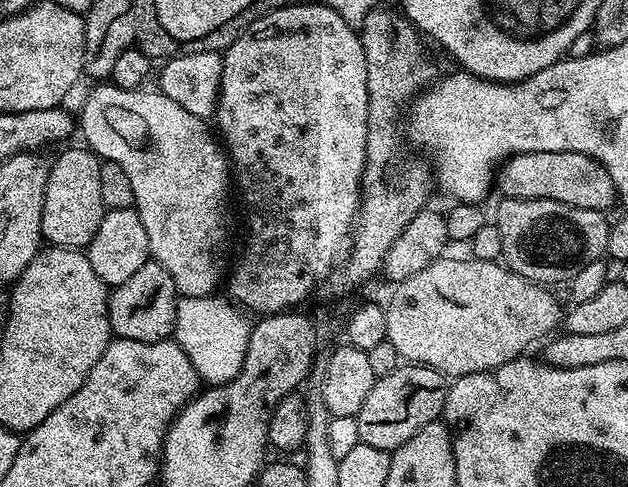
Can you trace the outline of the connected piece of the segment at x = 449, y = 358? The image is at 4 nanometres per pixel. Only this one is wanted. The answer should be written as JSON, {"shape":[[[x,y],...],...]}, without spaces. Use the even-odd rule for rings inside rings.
{"shape":[[[447,259],[434,260],[425,270],[413,274],[413,278],[398,281],[391,301],[386,301],[386,340],[397,346],[397,354],[406,363],[422,364],[448,378],[488,372],[505,362],[520,359],[530,344],[550,337],[556,331],[554,328],[560,327],[559,300],[550,287],[526,280],[494,260]]]}

